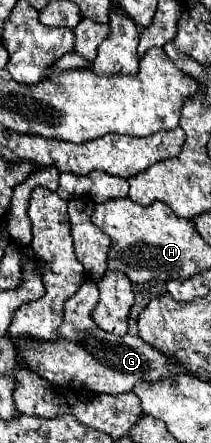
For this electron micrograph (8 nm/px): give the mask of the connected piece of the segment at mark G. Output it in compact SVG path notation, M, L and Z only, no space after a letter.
M84 280L80 290L64 304L64 320L56 342L18 342L32 372L46 378L54 386L92 394L122 394L130 392L136 382L158 382L178 374L190 374L184 364L172 356L164 356L140 336L114 336L100 330L90 316L98 298L100 294L96 282Z

